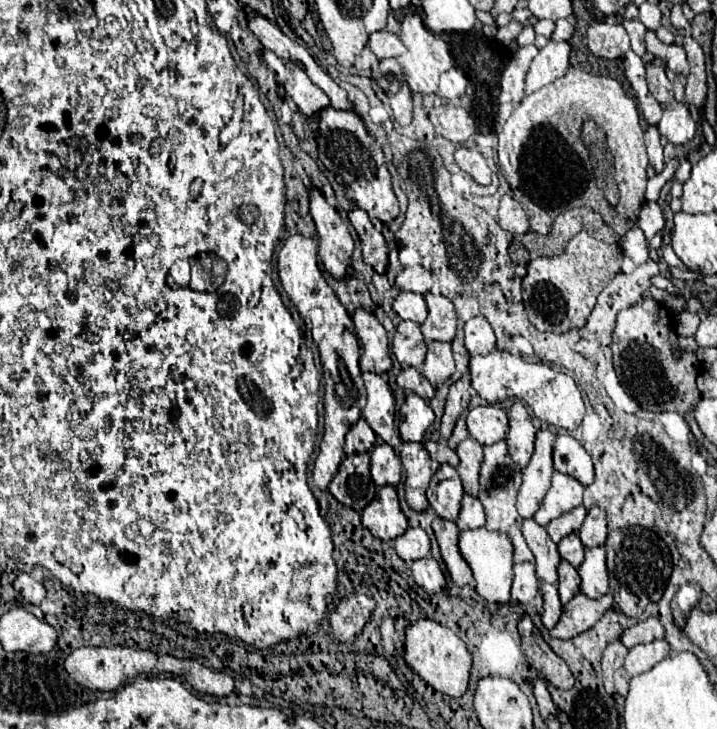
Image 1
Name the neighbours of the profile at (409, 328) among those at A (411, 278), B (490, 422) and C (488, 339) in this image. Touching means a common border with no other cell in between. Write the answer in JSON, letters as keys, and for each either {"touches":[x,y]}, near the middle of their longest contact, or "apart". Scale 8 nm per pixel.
{"A":"apart","B":"apart","C":"apart"}

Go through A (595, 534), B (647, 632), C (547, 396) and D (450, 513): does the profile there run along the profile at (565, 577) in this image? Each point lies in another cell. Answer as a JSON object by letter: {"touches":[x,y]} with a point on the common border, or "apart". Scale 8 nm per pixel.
{"A":"apart","B":"apart","C":"apart","D":"apart"}

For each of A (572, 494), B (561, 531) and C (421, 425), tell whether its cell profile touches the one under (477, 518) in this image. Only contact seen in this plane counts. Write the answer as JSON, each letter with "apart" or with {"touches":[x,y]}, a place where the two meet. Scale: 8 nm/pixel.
{"A":"apart","B":"apart","C":"apart"}

